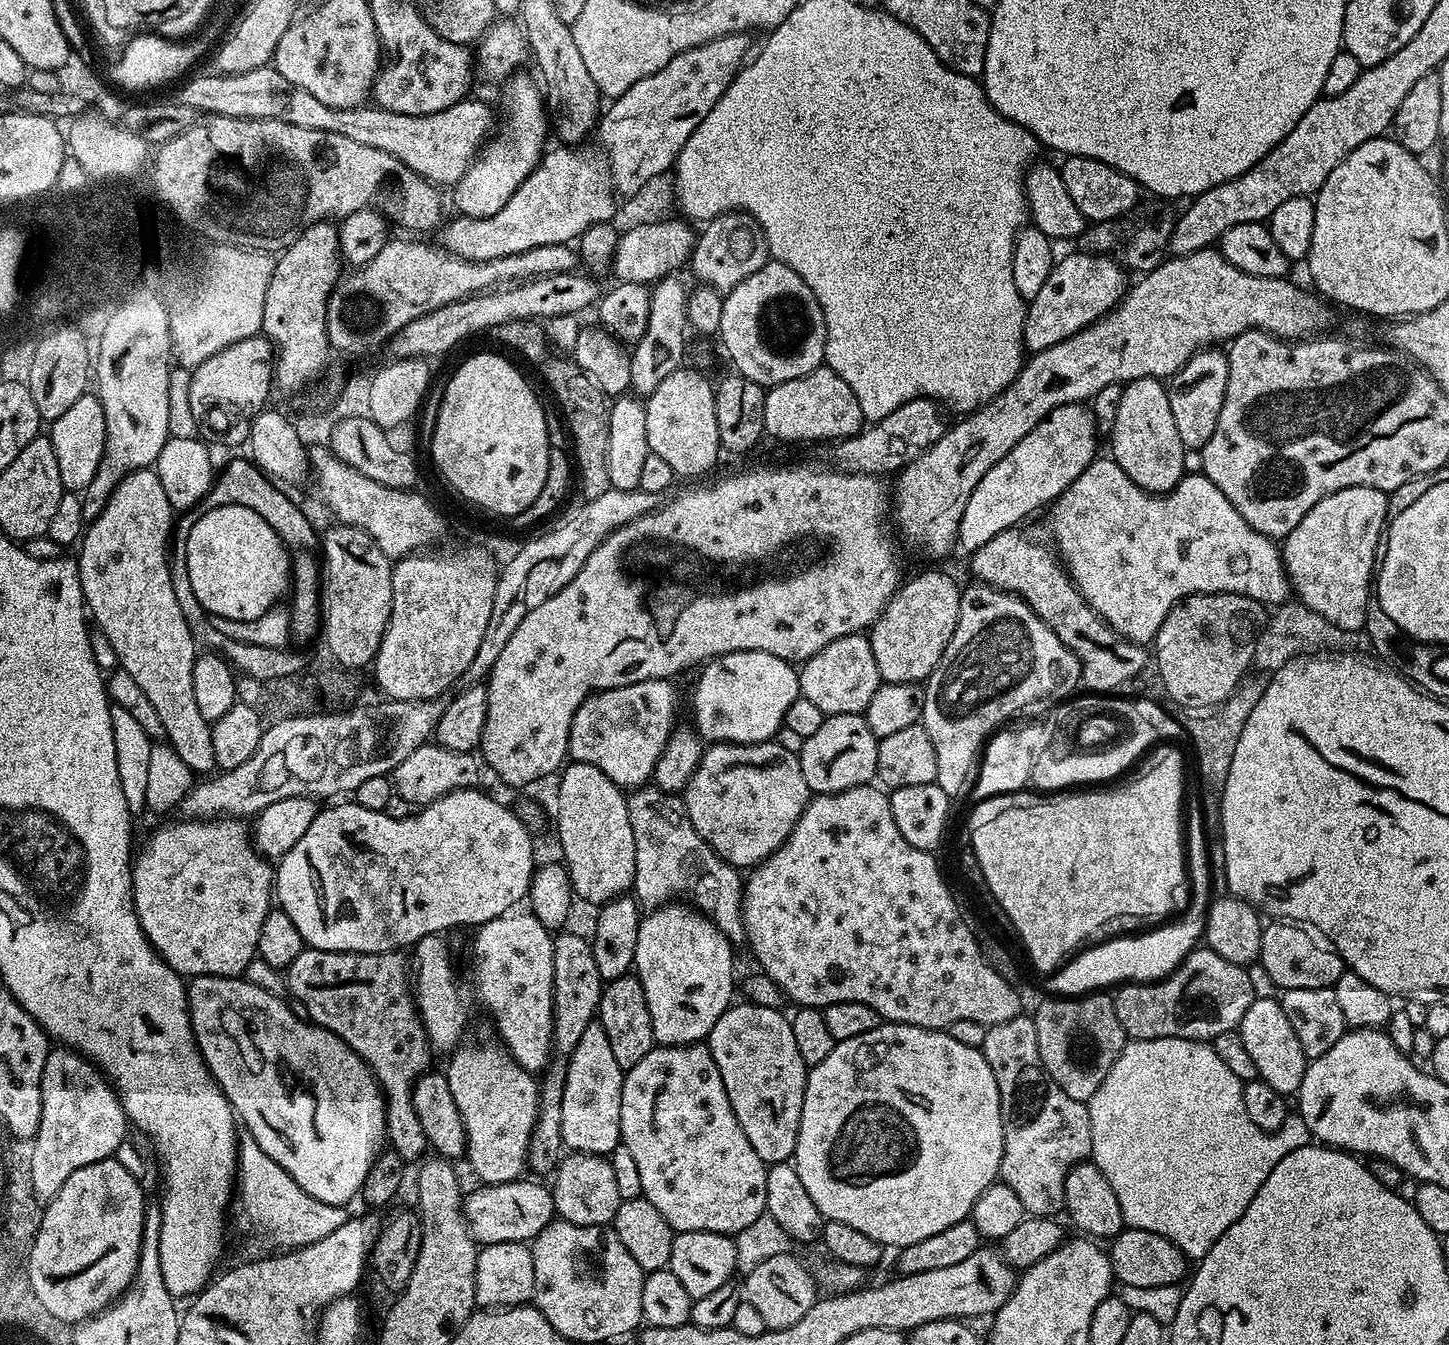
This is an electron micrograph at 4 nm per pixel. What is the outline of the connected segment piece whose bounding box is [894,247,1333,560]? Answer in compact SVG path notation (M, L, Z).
M1215 247L1161 259L1156 268L1143 273L1137 280L1140 281L1133 288L1131 285L1119 304L1103 318L1046 350L1031 353L1020 368L1020 375L1010 382L1010 386L1006 386L1006 390L1002 390L1002 394L975 412L957 419L960 421L944 431L934 446L895 473L894 512L896 508L901 522L908 524L912 540L922 555L940 560L952 547L957 547L962 514L966 514L966 502L970 502L974 486L986 478L986 470L990 470L990 466L1002 462L1002 458L1006 458L1006 454L1010 454L1010 450L1014 450L1014 446L1018 446L1018 442L1022 442L1022 438L1026 438L1026 434L1030 434L1030 430L1034 430L1034 426L1038 426L1038 422L1042 422L1058 406L1091 401L1098 390L1111 384L1125 385L1147 376L1171 378L1195 352L1220 346L1220 343L1223 345L1243 332L1269 332L1279 339L1299 342L1327 333L1324 331L1332 320L1333 309L1315 291L1307 292L1291 284L1288 278L1246 274L1238 270L1238 266L1226 262L1224 255Z

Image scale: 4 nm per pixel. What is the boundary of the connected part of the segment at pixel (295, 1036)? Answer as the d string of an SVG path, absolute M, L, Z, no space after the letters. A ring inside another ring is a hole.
M194 976L187 981L186 987L188 989L188 1017L192 1023L192 1033L196 1039L196 1044L198 1047L200 1047L200 1057L206 1062L208 1073L216 1079L216 1085L226 1094L228 1103L231 1104L233 1112L236 1113L239 1123L242 1125L243 1131L252 1134L254 1141L258 1142L258 1146L261 1148L262 1152L268 1154L270 1158L274 1160L274 1162L278 1162L278 1164L282 1166L284 1170L286 1170L286 1173L290 1174L290 1177L294 1178L298 1186L300 1186L302 1190L306 1192L306 1194L310 1194L311 1198L316 1198L319 1200L319 1202L324 1203L345 1206L351 1205L351 1200L353 1199L355 1201L357 1197L359 1197L362 1182L366 1182L366 1174L370 1174L370 1166L374 1166L376 1157L380 1155L386 1144L386 1114L384 1113L384 1094L380 1091L380 1083L378 1083L376 1080L376 1076L370 1069L368 1069L368 1064L363 1060L363 1058L360 1057L360 1055L358 1055L357 1052L352 1050L350 1046L346 1046L346 1042L342 1038L338 1038L330 1030L319 1028L316 1024L313 1024L305 1019L303 1015L297 1014L297 1016L295 1016L295 1014L292 1013L291 1008L293 1005L289 1003L287 999L276 996L273 994L273 992L262 990L262 986L252 984L249 980L245 980L243 978L233 978L231 976Z

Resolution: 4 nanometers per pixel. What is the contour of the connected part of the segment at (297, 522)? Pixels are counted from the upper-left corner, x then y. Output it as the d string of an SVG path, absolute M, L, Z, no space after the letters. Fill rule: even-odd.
M247 457L238 458L227 464L226 468L213 479L213 485L207 495L203 497L191 509L187 509L179 515L174 526L174 538L177 543L183 544L188 540L190 530L194 528L198 519L203 514L209 513L218 506L226 505L242 505L254 510L264 521L268 522L273 530L279 534L279 538L283 541L288 551L289 559L289 577L296 574L296 560L300 560L302 548L310 548L310 546L318 546L318 532L316 532L309 518L288 498L282 494L278 494L273 488L276 487L275 481L271 477L265 475L259 467Z

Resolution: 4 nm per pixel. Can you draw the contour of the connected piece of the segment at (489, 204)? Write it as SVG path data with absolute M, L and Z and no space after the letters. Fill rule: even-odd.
M518 70L503 81L504 93L500 96L500 108L498 104L498 131L480 149L454 188L455 211L459 215L480 219L496 215L506 206L506 202L510 202L511 196L522 186L525 178L539 166L546 151L544 139L550 136L550 116L546 111L545 93L537 77L533 76Z

